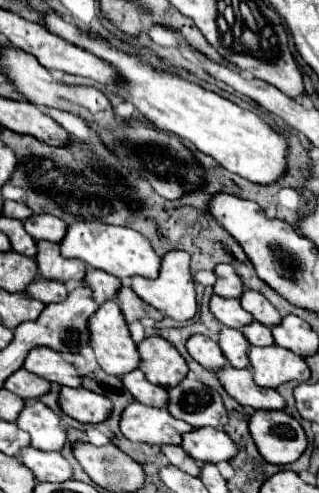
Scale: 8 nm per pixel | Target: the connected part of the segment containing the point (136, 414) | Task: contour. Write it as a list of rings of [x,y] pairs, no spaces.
[[[131,403],[121,417],[121,431],[129,441],[149,445],[181,445],[181,437],[193,431],[191,425],[167,413],[167,409]]]

